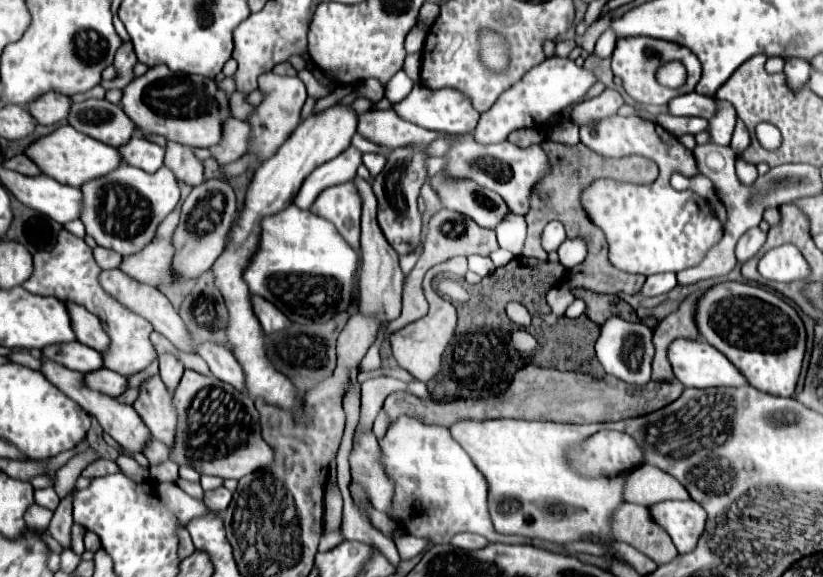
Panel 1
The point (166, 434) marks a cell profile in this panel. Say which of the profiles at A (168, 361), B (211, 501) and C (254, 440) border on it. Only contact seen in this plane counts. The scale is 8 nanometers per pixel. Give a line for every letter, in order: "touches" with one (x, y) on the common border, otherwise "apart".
A: touches (164, 384)
B: apart
C: touches (177, 420)

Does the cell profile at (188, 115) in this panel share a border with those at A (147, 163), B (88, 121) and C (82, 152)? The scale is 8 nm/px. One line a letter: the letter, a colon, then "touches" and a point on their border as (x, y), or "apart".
A: touches (141, 135)
B: touches (129, 117)
C: apart

